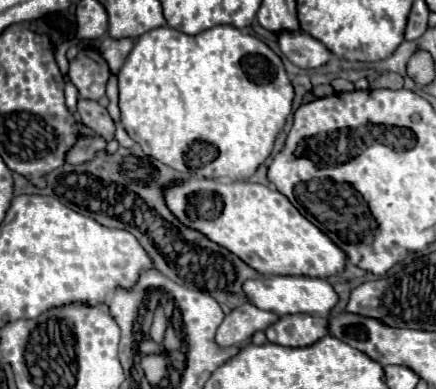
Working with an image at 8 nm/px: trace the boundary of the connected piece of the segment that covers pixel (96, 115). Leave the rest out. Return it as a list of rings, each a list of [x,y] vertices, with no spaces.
[[[79,99],[77,101],[77,113],[81,117],[81,121],[91,127],[97,135],[101,135],[105,141],[113,139],[113,119],[109,117],[107,109],[101,107],[97,101],[89,101],[89,99]]]

